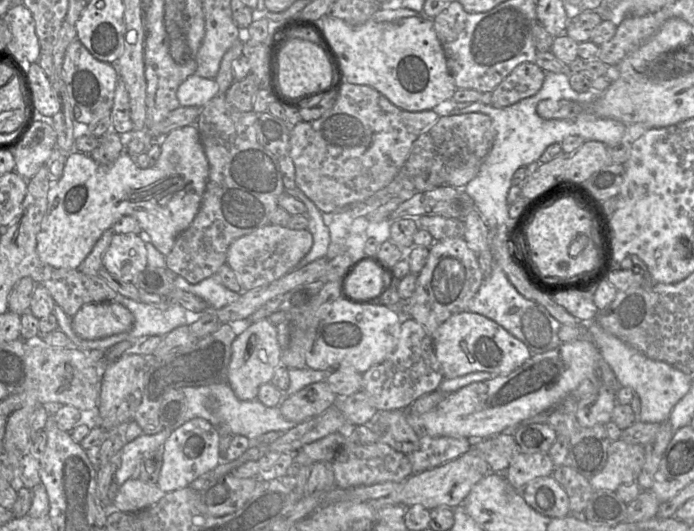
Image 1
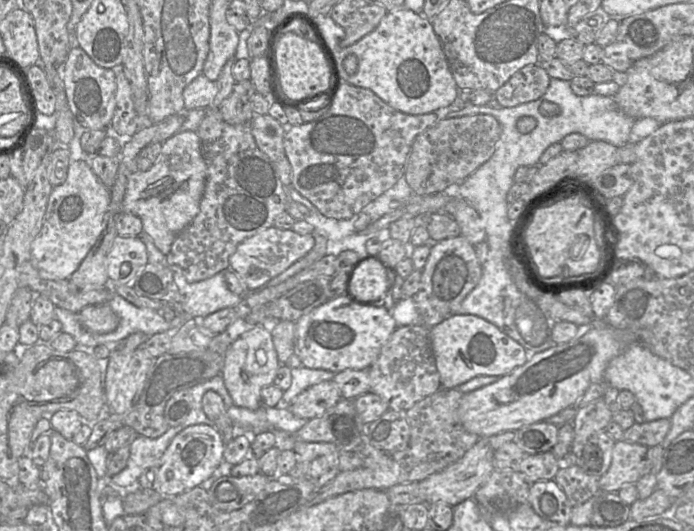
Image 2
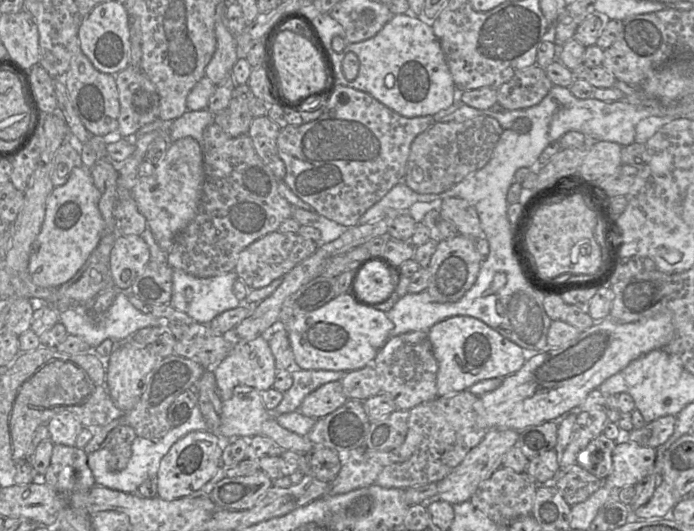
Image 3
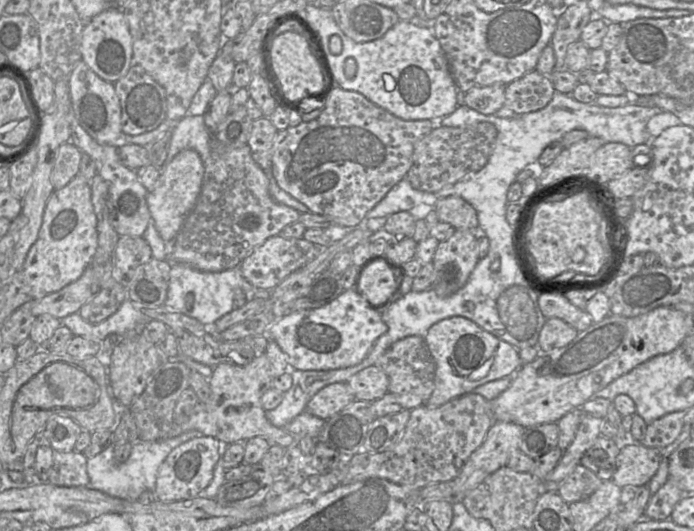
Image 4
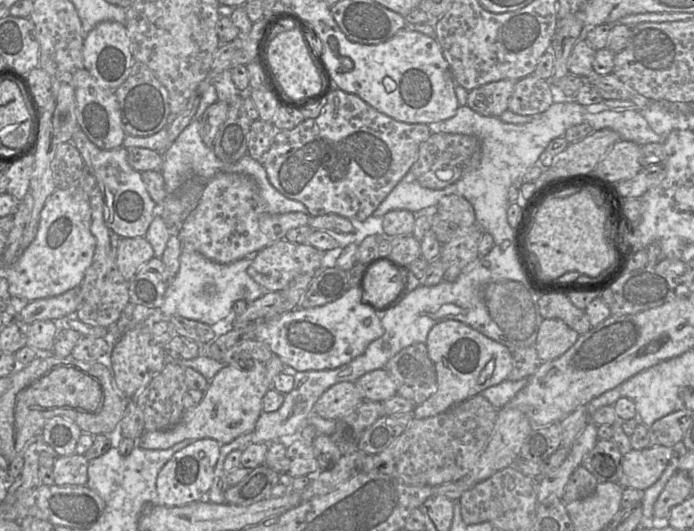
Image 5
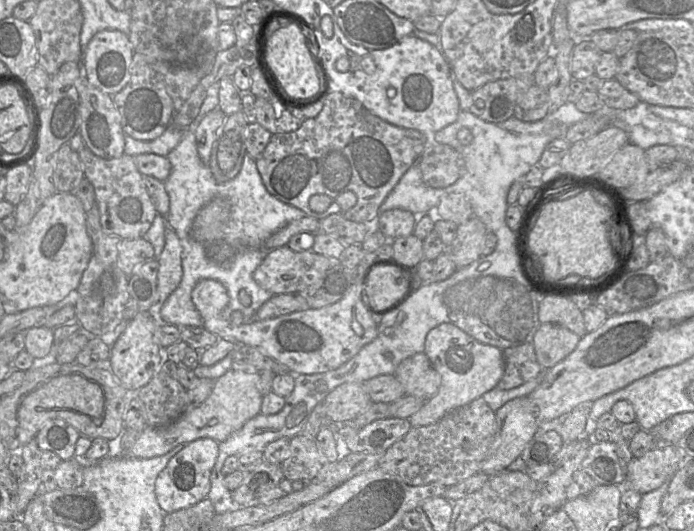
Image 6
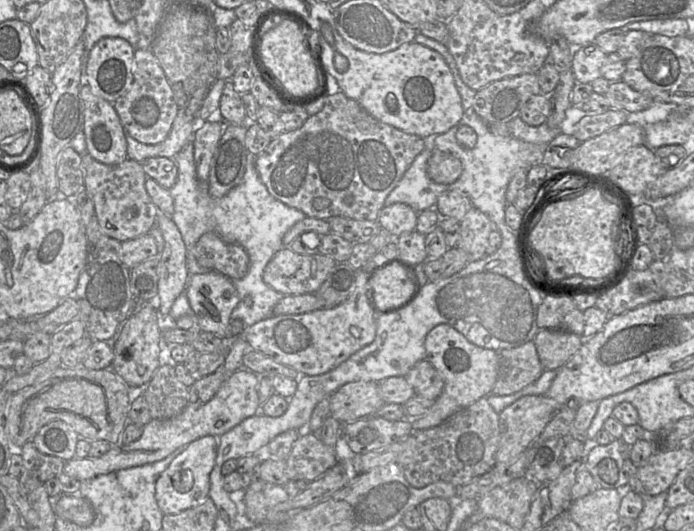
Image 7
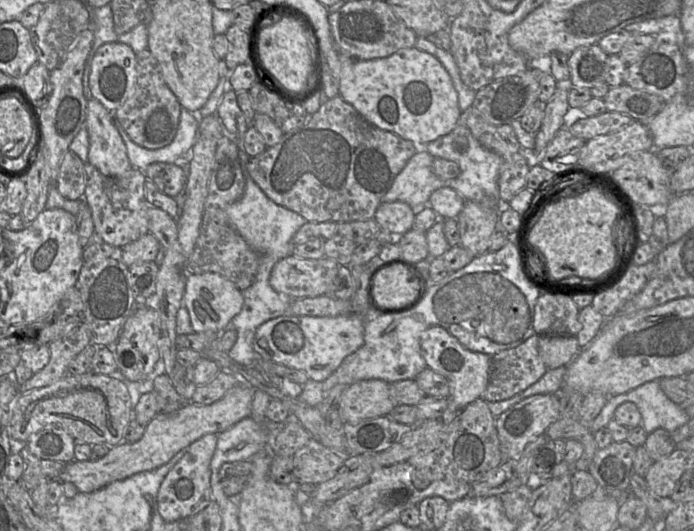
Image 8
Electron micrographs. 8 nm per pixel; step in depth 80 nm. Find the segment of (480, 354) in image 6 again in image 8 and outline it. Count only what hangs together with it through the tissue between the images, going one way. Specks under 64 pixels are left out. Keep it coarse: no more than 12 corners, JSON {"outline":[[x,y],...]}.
{"outline":[[441,326],[421,335],[427,367],[450,387],[441,419],[480,398],[490,357],[464,347]]}

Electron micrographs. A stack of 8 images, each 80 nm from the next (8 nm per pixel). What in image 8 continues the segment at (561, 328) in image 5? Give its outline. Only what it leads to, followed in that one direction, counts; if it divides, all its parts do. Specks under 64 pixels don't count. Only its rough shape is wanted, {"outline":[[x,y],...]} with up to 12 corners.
{"outline":[[539,335],[547,369],[567,366],[581,348],[573,335]]}

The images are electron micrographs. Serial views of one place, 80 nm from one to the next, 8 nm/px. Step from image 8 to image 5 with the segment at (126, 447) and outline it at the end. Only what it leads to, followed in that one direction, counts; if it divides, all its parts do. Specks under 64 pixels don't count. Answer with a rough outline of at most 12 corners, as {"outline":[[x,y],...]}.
{"outline":[[265,363],[226,364],[204,398],[143,449],[186,439],[220,445],[254,430],[270,388]]}

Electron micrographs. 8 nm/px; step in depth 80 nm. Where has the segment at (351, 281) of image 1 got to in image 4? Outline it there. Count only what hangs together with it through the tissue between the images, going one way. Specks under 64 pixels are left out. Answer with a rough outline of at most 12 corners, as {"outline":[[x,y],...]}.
{"outline":[[383,261],[363,270],[358,288],[370,302],[394,295],[393,273]]}

